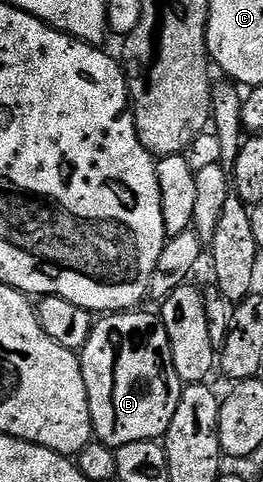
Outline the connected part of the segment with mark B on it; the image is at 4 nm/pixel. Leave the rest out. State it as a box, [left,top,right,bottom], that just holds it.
[80,310,183,448]

